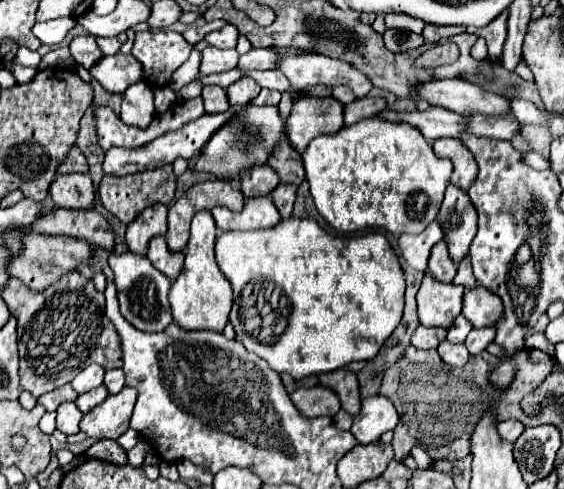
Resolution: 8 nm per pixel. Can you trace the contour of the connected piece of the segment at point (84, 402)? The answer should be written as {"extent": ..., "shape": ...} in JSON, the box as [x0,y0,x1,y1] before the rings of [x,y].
{"extent":[74,387,108,413],"shape":[[[96,387],[92,391],[86,391],[84,395],[78,395],[78,399],[74,401],[76,407],[82,411],[82,413],[88,413],[90,409],[94,409],[96,405],[100,405],[104,399],[108,397],[108,391],[104,387]]]}

